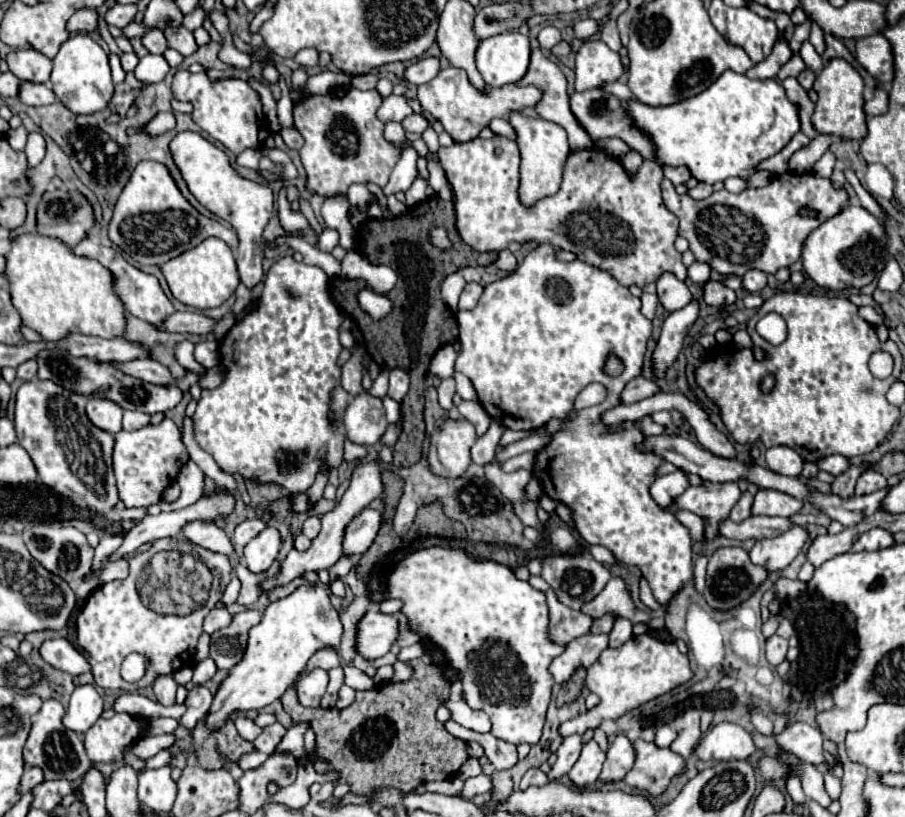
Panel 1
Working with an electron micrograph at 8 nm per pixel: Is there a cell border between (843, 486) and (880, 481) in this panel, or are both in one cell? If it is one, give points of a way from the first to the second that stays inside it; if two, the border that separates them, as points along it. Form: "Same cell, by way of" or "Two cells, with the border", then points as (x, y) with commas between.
Two cells, with the border (855, 494), (856, 481), (858, 480), (858, 477), (861, 475), (861, 472), (863, 472), (863, 470), (865, 470), (865, 468), (869, 466)

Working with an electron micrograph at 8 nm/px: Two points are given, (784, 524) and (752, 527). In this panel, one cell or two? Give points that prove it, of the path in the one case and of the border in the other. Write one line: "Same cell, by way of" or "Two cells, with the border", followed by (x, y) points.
Same cell, by way of (768, 523)

